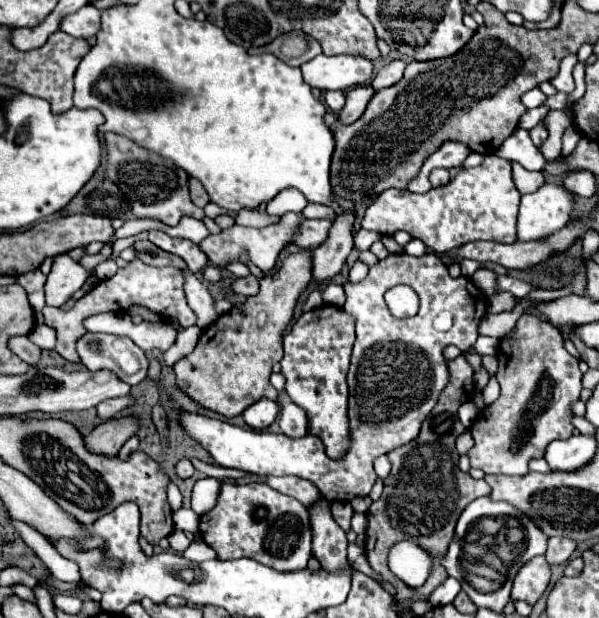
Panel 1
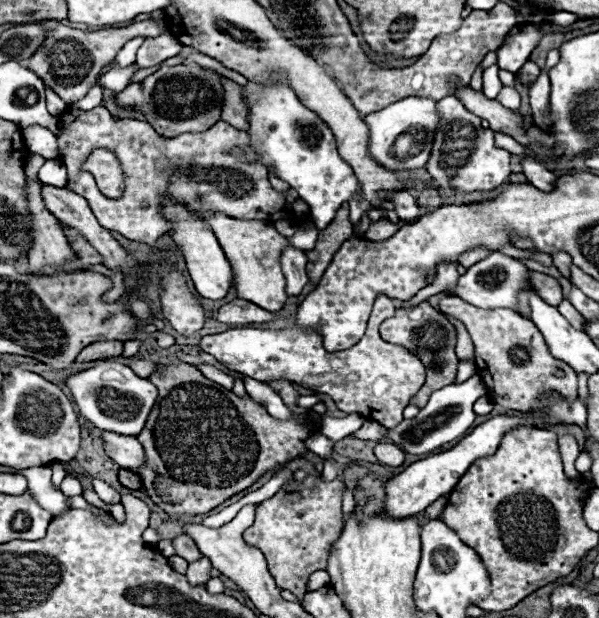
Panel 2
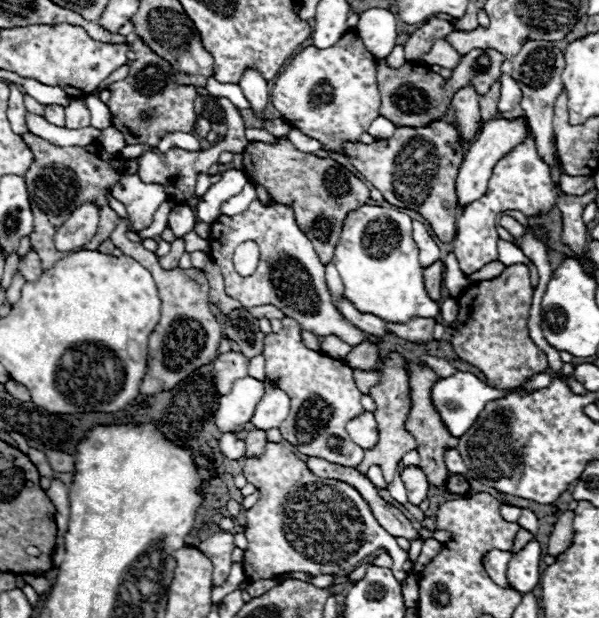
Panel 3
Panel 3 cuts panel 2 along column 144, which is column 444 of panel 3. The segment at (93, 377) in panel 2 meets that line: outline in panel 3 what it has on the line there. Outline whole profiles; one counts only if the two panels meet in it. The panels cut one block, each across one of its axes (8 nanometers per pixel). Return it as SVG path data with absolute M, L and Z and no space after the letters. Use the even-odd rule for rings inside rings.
M456 372L450 378L442 378L432 386L432 400L436 410L442 416L442 422L446 424L446 428L450 430L452 436L460 438L464 436L464 432L470 430L470 426L474 424L474 420L478 418L478 414L484 410L486 402L496 400L496 398L504 398L506 394L510 394L514 390L506 388L506 390L498 390L498 388L490 388L488 384L484 384L480 378L476 378L470 372Z

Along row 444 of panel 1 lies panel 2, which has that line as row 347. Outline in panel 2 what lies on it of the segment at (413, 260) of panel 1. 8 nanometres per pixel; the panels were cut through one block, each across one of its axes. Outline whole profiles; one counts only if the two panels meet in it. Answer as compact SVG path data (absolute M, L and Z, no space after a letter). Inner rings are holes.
M378 294L366 334L358 344L342 352L324 350L320 332L312 332L312 328L302 328L298 324L288 324L282 330L234 328L220 334L204 336L200 340L200 348L234 372L260 382L286 376L288 380L298 382L304 388L328 394L338 404L338 408L348 414L358 412L366 420L374 420L386 428L392 428L402 422L402 412L408 406L408 400L418 392L418 388L422 388L426 380L426 368L414 354L410 354L402 346L384 342L378 334L382 320L390 318L394 310L394 300Z

